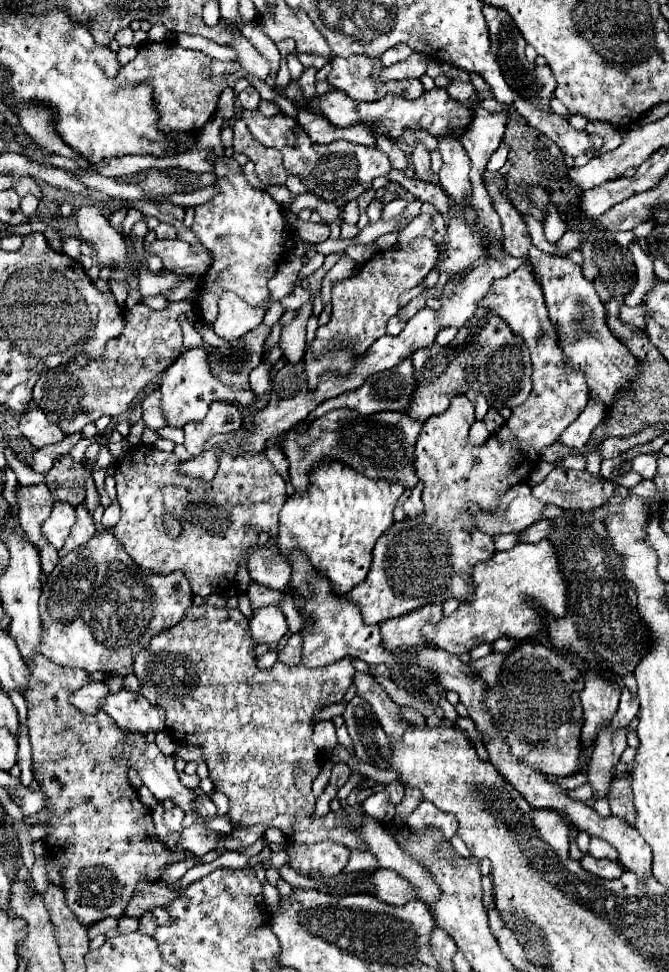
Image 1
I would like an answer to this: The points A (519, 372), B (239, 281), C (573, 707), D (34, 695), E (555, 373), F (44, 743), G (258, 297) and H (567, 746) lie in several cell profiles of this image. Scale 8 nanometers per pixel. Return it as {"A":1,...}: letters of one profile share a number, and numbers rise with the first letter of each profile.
{"A":1,"B":2,"C":3,"D":4,"E":5,"F":4,"G":2,"H":3}

